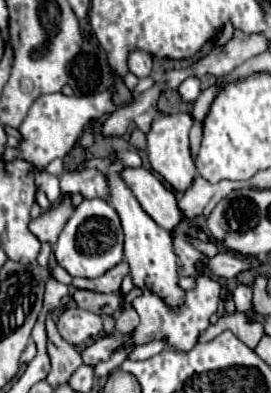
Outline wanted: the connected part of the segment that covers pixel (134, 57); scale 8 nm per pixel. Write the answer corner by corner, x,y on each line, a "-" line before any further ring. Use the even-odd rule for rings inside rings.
135,50
129,54
129,72
135,74
137,78
147,78
151,74
151,64
153,58
147,52

